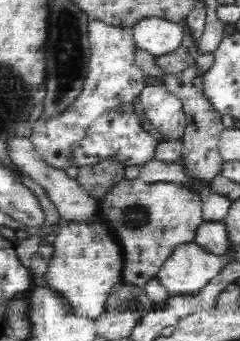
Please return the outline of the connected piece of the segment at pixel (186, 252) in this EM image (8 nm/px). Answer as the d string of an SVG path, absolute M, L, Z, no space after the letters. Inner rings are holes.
M193 242L177 245L158 271L158 282L170 297L195 297L223 269L221 256L201 250Z

